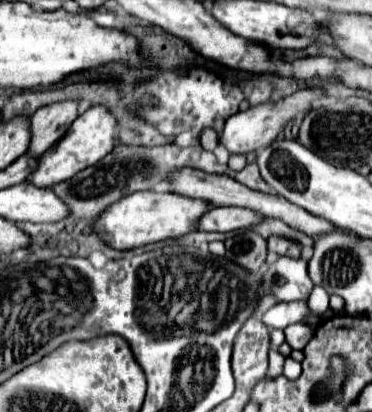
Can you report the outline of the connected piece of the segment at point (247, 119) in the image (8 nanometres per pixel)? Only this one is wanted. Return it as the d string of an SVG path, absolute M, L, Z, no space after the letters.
M303 90L297 92L285 100L279 102L267 102L267 104L259 104L253 106L245 112L237 112L233 114L227 122L223 132L219 134L219 144L227 148L229 154L249 154L249 152L257 152L263 146L267 146L267 142L273 142L277 138L277 134L281 132L281 128L291 122L293 118L297 118L297 114L301 112L309 112L311 110L311 102L321 98L321 92L313 92L313 90Z

